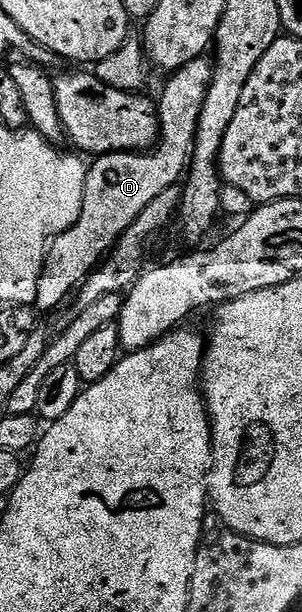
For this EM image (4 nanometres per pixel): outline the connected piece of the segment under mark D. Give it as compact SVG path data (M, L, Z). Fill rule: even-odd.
M204 54L193 58L185 66L181 66L176 72L166 77L167 85L163 93L157 96L159 110L159 128L161 139L154 150L142 152L106 152L98 157L87 169L87 181L85 182L85 194L81 214L69 230L62 232L57 239L51 241L47 249L47 260L43 263L43 277L39 279L37 286L37 298L34 307L43 312L51 312L63 299L70 297L78 289L79 285L99 267L104 257L115 247L119 238L129 230L134 220L145 206L161 194L163 190L180 183L184 179L191 163L191 151L195 145L197 134L197 122L201 118L201 110L205 106L205 94L209 94L209 86L215 77L215 66L210 55Z

